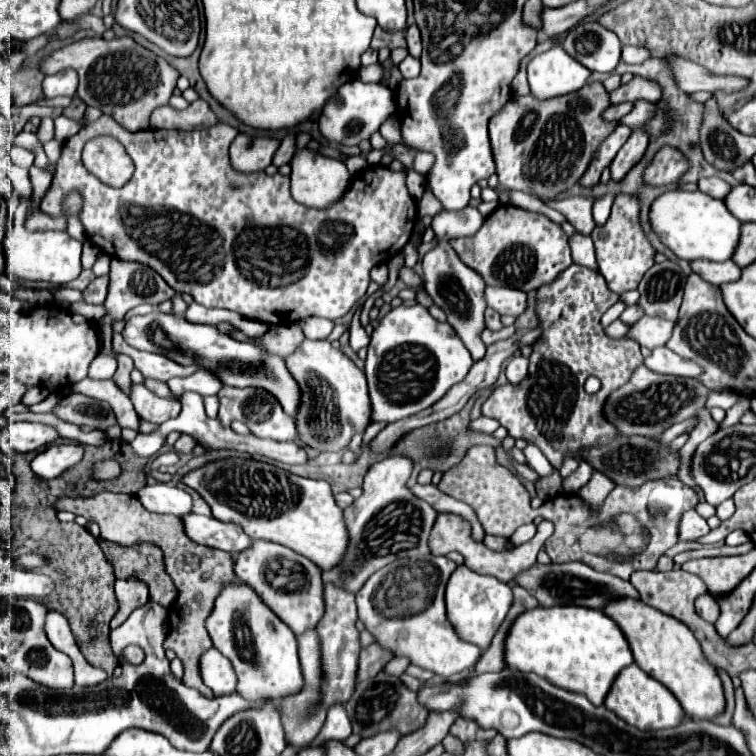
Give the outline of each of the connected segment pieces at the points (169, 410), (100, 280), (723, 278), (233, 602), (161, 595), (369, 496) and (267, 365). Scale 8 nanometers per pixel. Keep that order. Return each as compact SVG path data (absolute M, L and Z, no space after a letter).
M133 385L131 401L135 405L135 411L141 419L151 421L155 425L165 423L167 419L173 419L181 411L181 403L177 399L163 399L151 393L145 385Z
M95 277L87 289L83 291L83 301L85 303L103 303L105 297L107 297L107 287L109 287L109 279L107 277Z
M695 259L689 265L691 265L693 273L697 273L699 277L703 277L711 285L737 281L739 275L741 275L741 269L733 261L715 263L715 261L709 261L709 259Z
M243 583L225 585L215 599L205 627L213 647L231 661L237 675L235 691L243 699L281 699L303 687L295 633L281 619L277 619L277 615L273 615L273 611L251 587Z
M99 539L99 547L105 553L105 559L113 565L115 579L137 579L149 587L151 599L163 607L169 607L175 601L175 589L169 575L163 569L163 553L151 543L137 545L117 545L105 539Z
M395 455L375 463L369 469L363 483L363 495L357 497L351 507L343 509L343 519L349 533L347 551L333 569L321 571L323 583L333 583L335 587L355 593L375 571L395 559L429 553L427 539L437 511L425 501L413 497L407 489L405 483L411 475L411 467L413 463L407 457Z
M151 311L147 315L133 315L123 329L123 339L141 351L161 353L181 365L199 365L201 369L213 371L225 385L231 387L261 387L269 393L273 393L285 413L295 415L297 403L299 403L299 391L295 379L289 377L289 371L285 367L285 361L277 355L271 355L267 351L261 351L259 347L251 343L235 341L229 335L221 335L213 325L197 325L189 323L187 319L175 317L173 313L161 313Z

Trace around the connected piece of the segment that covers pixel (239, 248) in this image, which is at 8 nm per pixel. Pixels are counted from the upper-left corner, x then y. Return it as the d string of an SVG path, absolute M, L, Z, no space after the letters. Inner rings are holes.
M101 115L95 123L87 125L85 129L81 129L77 135L73 135L71 139L67 139L63 143L61 157L57 161L57 173L55 173L55 179L53 179L49 191L43 197L41 211L47 213L47 215L55 215L55 217L65 215L65 207L63 207L65 197L69 193L73 193L73 191L79 191L81 197L83 197L83 207L81 207L79 219L83 223L87 239L93 241L93 245L99 251L107 253L109 257L119 257L119 259L125 259L125 261L139 261L139 263L145 263L145 265L153 267L169 283L171 289L175 289L179 293L183 293L183 291L189 293L203 307L229 309L229 311L239 313L245 319L263 321L267 325L273 325L273 321L275 323L291 325L291 323L297 323L297 321L307 319L307 317L325 317L325 319L339 319L339 317L343 317L365 295L367 285L369 285L369 271L371 271L371 267L387 263L397 253L401 253L401 249L409 243L409 239L413 235L413 227L415 227L415 219L417 219L417 203L409 195L409 191L405 187L405 171L391 171L391 169L381 167L381 165L369 167L367 171L363 171L363 173L353 177L351 187L347 189L347 193L343 195L343 199L339 203L335 203L333 207L329 207L325 211L317 211L317 209L309 209L309 207L299 205L299 203L293 201L293 197L289 193L289 177L283 177L279 173L275 177L269 177L263 171L259 171L259 173L235 171L231 167L231 163L229 163L229 143L235 139L235 135L237 135L237 131L233 127L221 125L221 123L209 127L209 129L193 129L193 131L183 131L183 129L147 129L147 131L129 133L129 131L121 129L109 115ZM93 135L113 135L113 137L119 137L119 141L123 143L123 147L127 149L129 157L135 163L135 175L131 177L131 181L127 185L123 185L119 189L109 187L109 185L101 183L97 177L93 177L93 173L89 173L83 167L81 151L83 151L83 145L89 139L93 139Z

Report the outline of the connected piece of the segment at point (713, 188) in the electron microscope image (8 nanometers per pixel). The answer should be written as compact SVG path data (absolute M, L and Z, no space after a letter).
M707 177L707 179L697 181L697 189L701 193L707 193L707 195L715 197L715 199L723 199L731 191L731 185L725 183L723 179L719 179L719 177Z

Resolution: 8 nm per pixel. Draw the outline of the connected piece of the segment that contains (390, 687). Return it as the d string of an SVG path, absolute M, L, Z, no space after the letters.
M383 671L377 673L373 679L359 683L351 699L345 703L345 709L351 721L353 733L359 735L361 739L373 737L383 731L399 731L401 735L409 735L427 723L427 711L417 703L415 693L409 691L397 677L385 675Z

